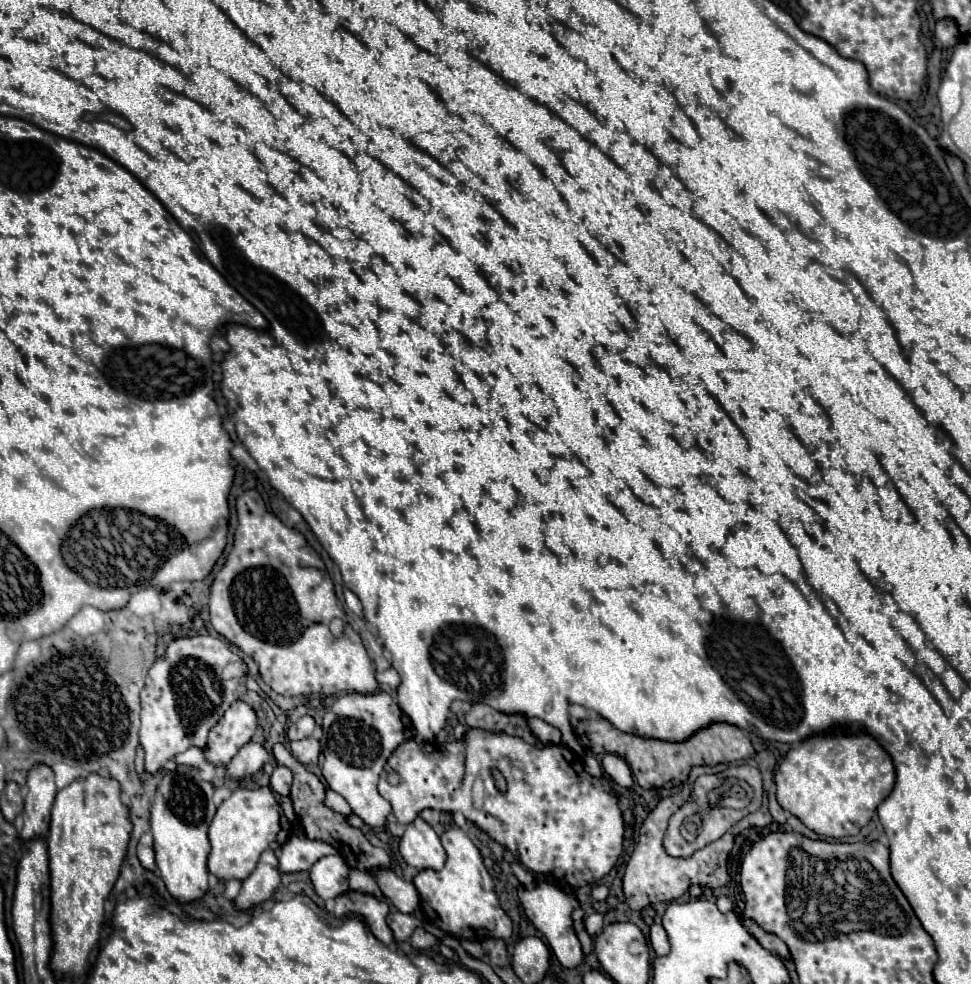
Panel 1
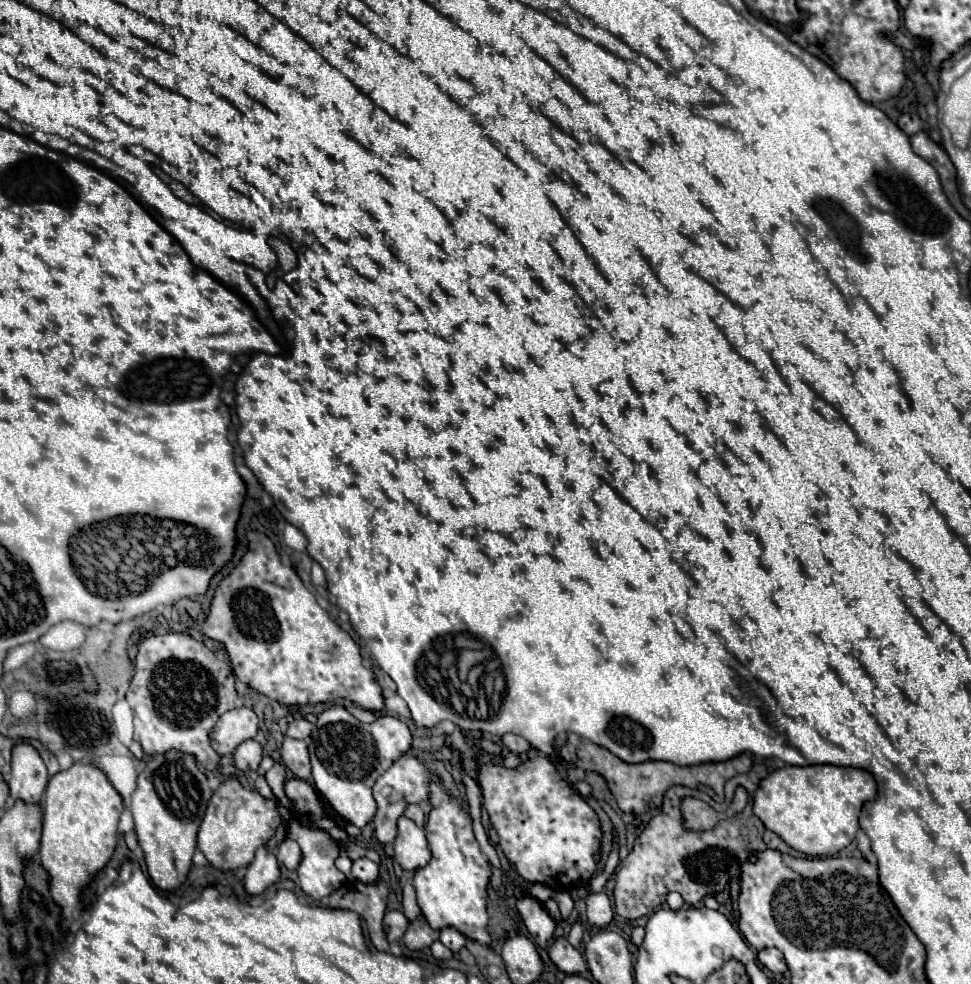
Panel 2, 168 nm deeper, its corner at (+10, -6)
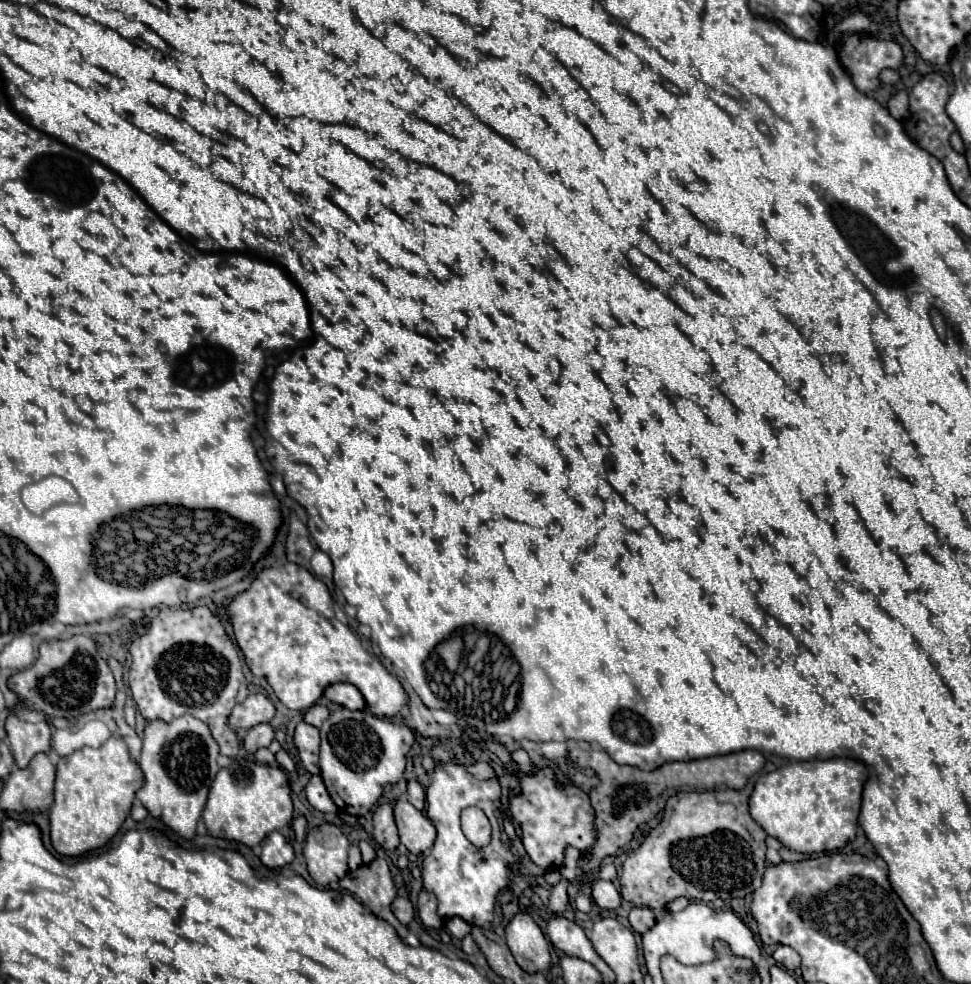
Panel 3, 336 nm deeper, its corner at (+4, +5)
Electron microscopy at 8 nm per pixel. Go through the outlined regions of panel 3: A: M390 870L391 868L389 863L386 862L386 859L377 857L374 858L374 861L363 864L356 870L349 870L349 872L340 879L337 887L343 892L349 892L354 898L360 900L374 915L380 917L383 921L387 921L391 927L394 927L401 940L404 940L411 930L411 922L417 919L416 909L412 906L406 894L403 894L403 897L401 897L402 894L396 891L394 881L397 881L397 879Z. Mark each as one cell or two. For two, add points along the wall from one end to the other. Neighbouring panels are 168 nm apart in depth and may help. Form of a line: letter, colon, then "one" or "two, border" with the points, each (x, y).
A: two, border (399, 894), (392, 900), (390, 909), (403, 924), (409, 927)

